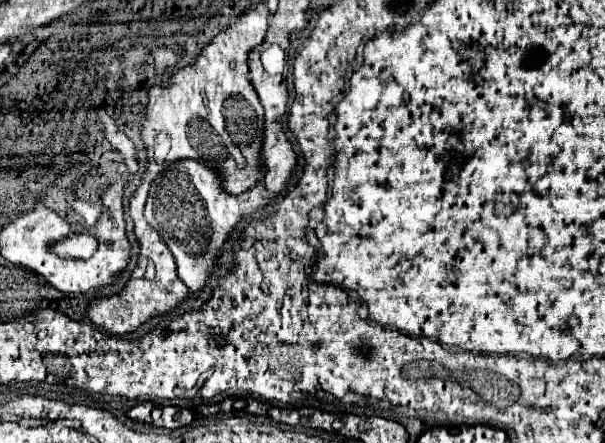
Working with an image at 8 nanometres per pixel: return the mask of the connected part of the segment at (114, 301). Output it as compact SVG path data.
M134 192L130 196L130 200L128 200L128 206L130 206L130 216L132 216L132 220L136 224L136 230L134 230L136 240L140 244L138 266L132 270L128 282L124 284L124 288L118 294L106 296L106 298L92 298L88 302L88 318L96 326L100 326L102 330L106 330L110 334L134 332L150 316L156 316L160 312L166 312L166 310L174 308L190 292L186 288L186 284L182 284L182 280L178 278L174 256L168 250L168 246L164 244L164 240L160 238L160 234L154 228L150 228L146 222L142 222L144 208L134 208Z

